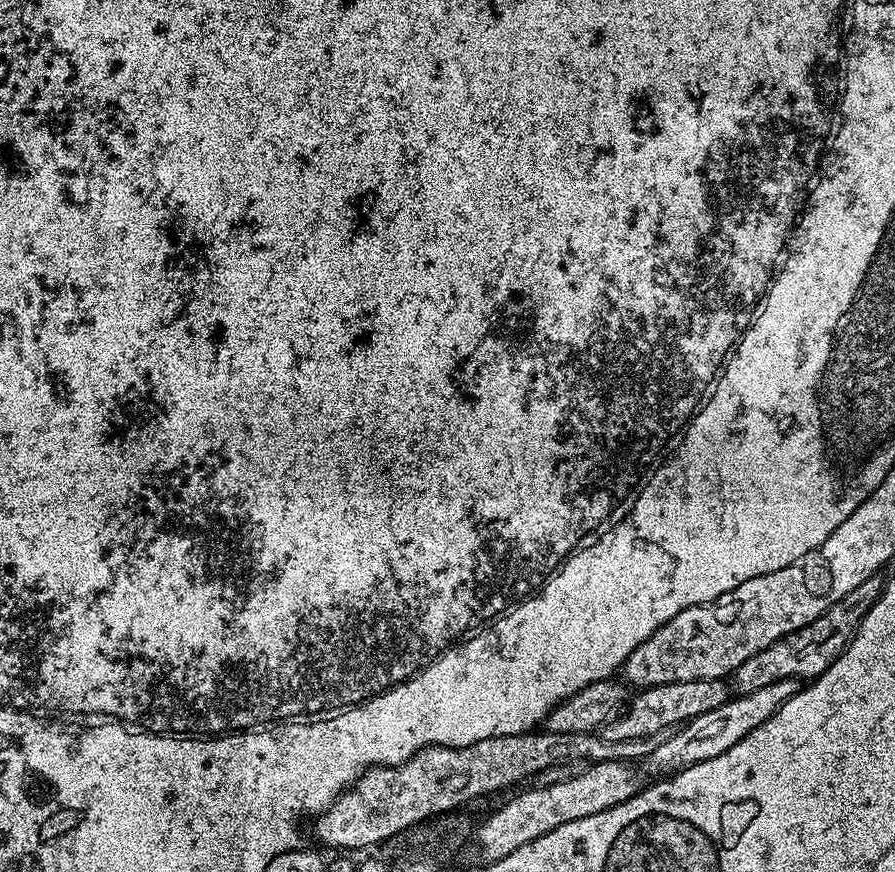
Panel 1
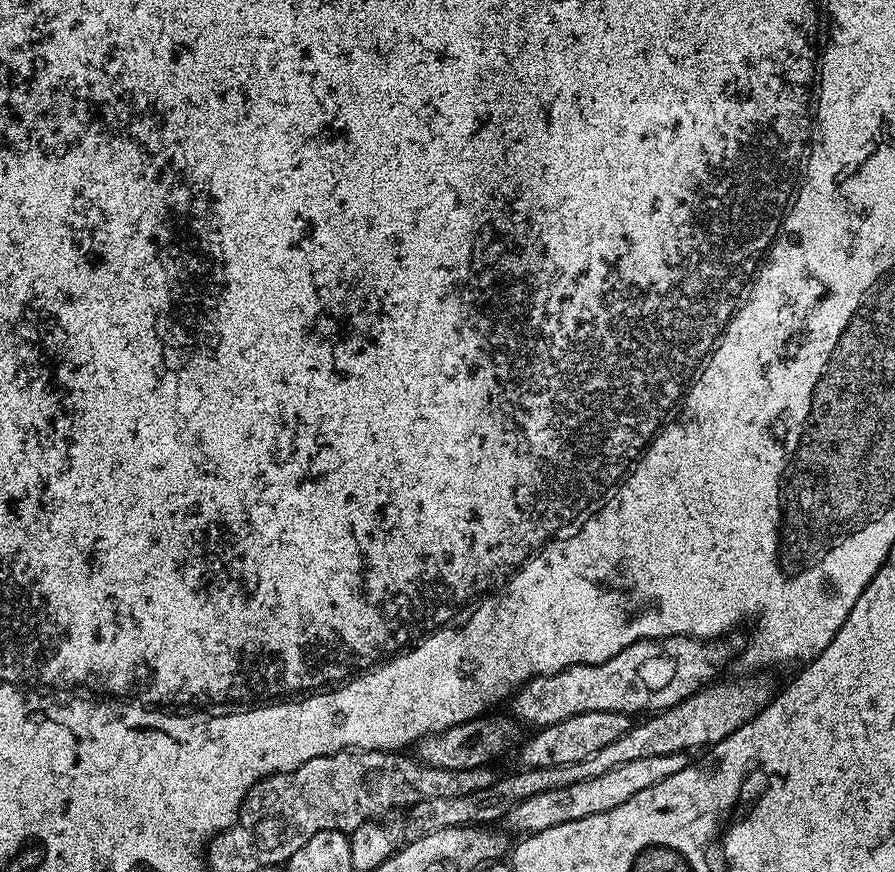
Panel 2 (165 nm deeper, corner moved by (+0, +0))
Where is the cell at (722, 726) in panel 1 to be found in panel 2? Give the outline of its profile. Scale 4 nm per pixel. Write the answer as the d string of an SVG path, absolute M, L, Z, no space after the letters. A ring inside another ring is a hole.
M687 751L637 758L635 762L626 762L615 770L606 770L606 774L598 774L598 778L586 778L586 782L574 782L572 786L562 786L558 790L546 790L546 794L534 794L534 798L526 798L526 802L518 802L508 809L506 821L519 834L531 834L550 830L550 826L562 826L562 822L590 818L590 814L606 814L606 810L614 810L614 806L630 802L634 794L658 786L658 782L666 782L666 778L678 774L678 770L682 770L689 762Z

